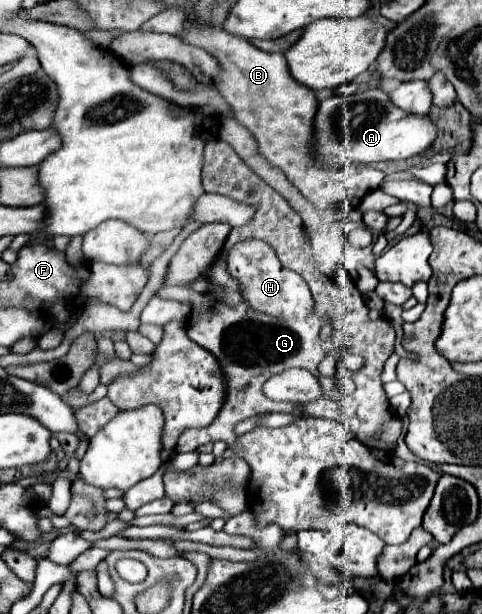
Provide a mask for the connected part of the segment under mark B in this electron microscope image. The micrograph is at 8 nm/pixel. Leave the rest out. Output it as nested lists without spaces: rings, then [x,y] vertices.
[[[189,19],[185,21],[185,29],[187,29],[187,43],[205,49],[207,53],[211,53],[219,61],[219,65],[221,65],[219,93],[223,95],[223,99],[233,109],[235,119],[255,137],[257,147],[259,147],[259,155],[265,157],[269,165],[281,169],[285,173],[285,177],[301,191],[301,195],[311,205],[315,205],[319,211],[331,209],[331,207],[353,207],[365,193],[375,191],[381,185],[385,173],[379,169],[373,169],[367,165],[347,165],[341,169],[321,169],[311,161],[313,117],[317,111],[317,99],[315,99],[311,89],[293,81],[293,77],[289,75],[289,69],[287,69],[287,61],[281,53],[261,51],[253,43],[249,43],[247,39],[243,41],[241,37],[229,35],[219,27],[203,27],[201,23],[189,21]]]

